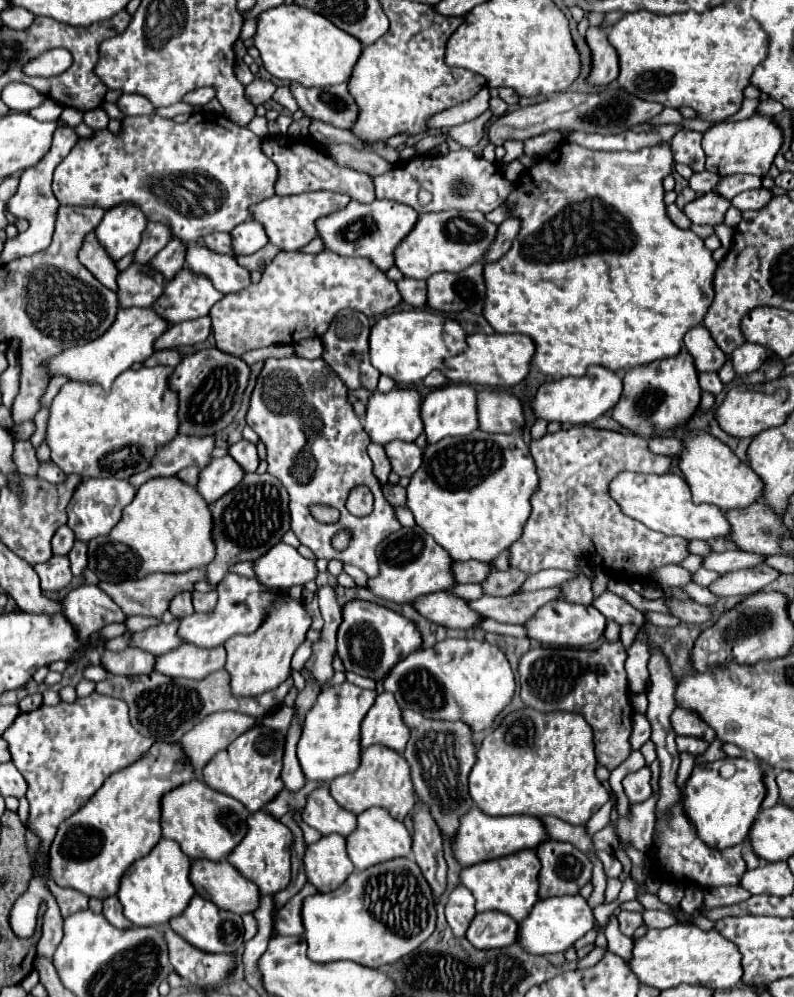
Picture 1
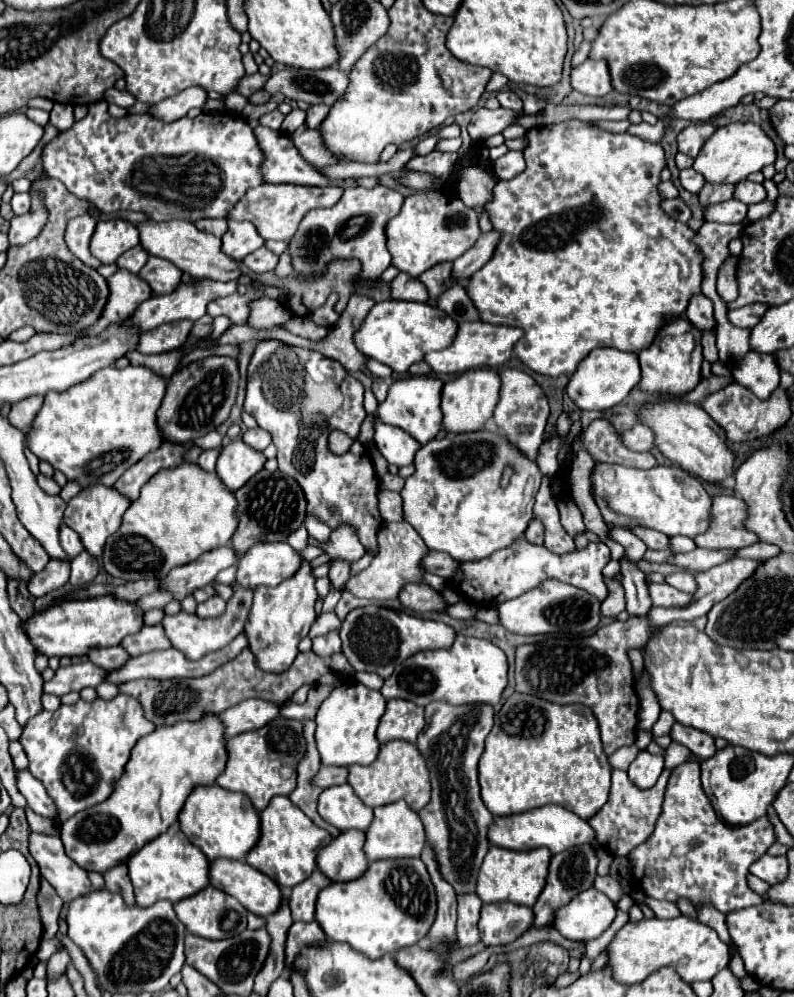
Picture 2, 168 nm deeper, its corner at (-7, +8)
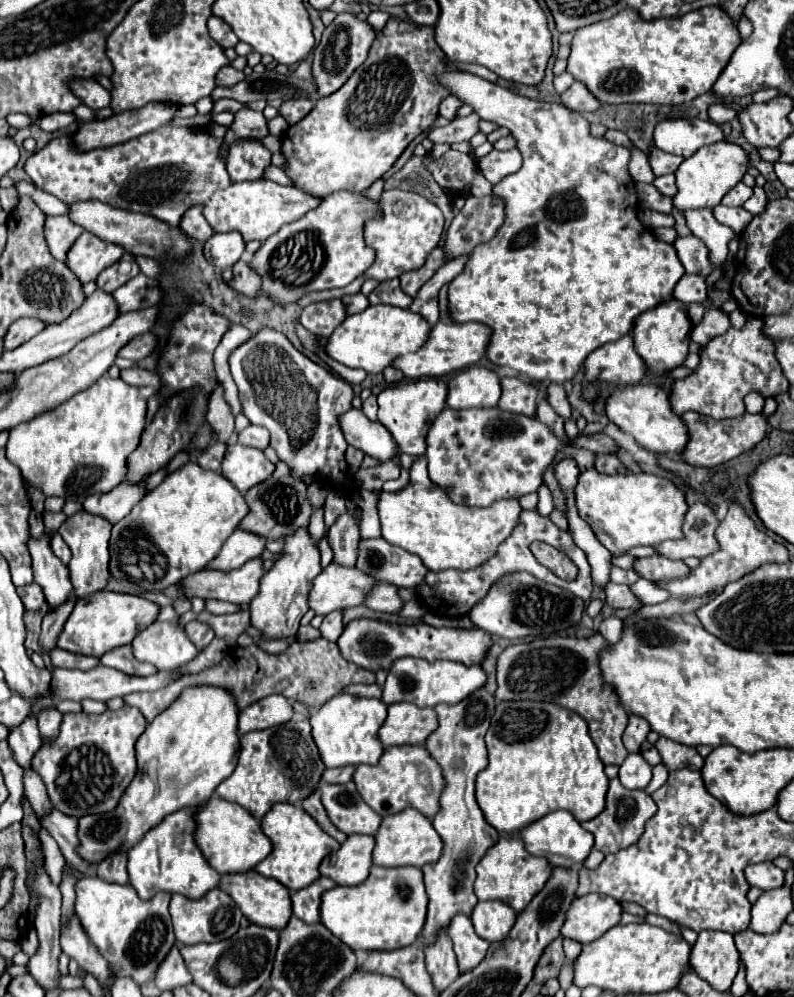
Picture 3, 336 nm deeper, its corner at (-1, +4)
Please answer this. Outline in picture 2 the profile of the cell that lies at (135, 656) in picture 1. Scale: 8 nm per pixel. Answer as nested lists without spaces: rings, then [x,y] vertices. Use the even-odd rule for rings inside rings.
[[[121,645],[105,647],[105,649],[93,649],[93,653],[89,653],[87,657],[93,665],[103,667],[103,669],[117,669],[119,665],[123,665],[129,659]]]

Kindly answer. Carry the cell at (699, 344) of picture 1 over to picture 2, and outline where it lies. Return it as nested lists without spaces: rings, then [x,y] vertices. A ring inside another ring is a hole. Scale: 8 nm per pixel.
[[[697,293],[697,297],[693,297],[693,301],[689,301],[689,309],[685,309],[685,315],[697,329],[713,329],[713,325],[715,325],[713,303],[703,293]]]

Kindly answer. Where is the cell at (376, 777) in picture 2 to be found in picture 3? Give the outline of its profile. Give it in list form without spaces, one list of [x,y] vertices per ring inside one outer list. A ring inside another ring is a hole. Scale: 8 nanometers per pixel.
[[[423,745],[387,747],[375,767],[359,765],[355,769],[353,783],[357,785],[357,791],[363,801],[379,815],[393,815],[407,807],[413,807],[431,819],[439,811],[439,793],[443,789],[443,777],[439,765],[431,759]]]

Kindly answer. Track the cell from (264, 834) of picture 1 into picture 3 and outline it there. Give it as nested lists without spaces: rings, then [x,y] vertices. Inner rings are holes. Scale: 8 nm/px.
[[[275,803],[261,819],[261,829],[271,839],[273,851],[255,867],[255,871],[263,877],[279,881],[289,891],[297,891],[313,883],[319,877],[319,861],[339,849],[339,843],[329,837],[299,805],[295,807],[291,803]]]

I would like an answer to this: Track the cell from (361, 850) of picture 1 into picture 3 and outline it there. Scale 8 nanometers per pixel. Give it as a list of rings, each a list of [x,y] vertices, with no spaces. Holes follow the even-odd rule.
[[[403,809],[393,815],[385,815],[377,833],[375,833],[375,849],[373,849],[373,865],[383,867],[423,867],[425,863],[433,863],[441,853],[441,837],[435,833],[431,821],[423,817],[417,809]]]

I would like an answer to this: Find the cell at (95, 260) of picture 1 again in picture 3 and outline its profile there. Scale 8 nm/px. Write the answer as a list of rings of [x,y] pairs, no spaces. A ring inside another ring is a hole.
[[[61,215],[47,217],[45,237],[47,237],[53,257],[59,261],[67,261],[67,253],[69,253],[71,245],[77,241],[77,237],[83,231],[85,229],[81,225],[75,225],[69,217],[61,217]]]

